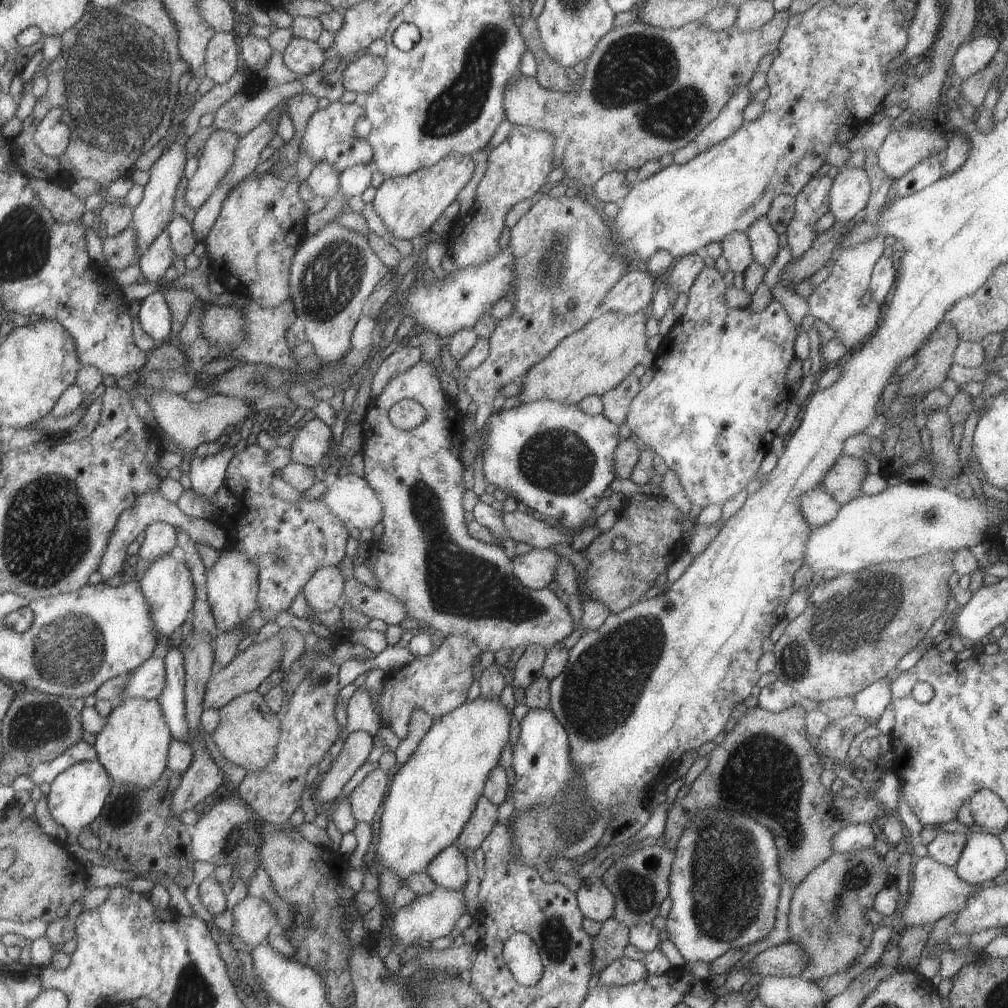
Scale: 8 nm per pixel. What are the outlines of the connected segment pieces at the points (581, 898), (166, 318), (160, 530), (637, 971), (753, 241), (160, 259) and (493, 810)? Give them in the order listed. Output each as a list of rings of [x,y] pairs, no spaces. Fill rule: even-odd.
[[[589,875],[581,879],[574,893],[579,910],[585,918],[600,923],[612,916],[614,898],[600,878]]]
[[[161,291],[148,294],[140,302],[137,320],[143,332],[157,342],[172,336],[171,311],[167,308]]]
[[[151,522],[144,530],[144,542],[140,545],[138,556],[153,562],[169,554],[176,545],[176,529],[167,522]]]
[[[623,957],[609,964],[598,974],[599,986],[627,986],[638,980],[648,978],[649,974],[640,960]]]
[[[766,214],[759,216],[755,222],[749,224],[746,235],[749,239],[753,260],[759,262],[763,268],[769,268],[780,247],[777,242],[778,234],[771,228]]]
[[[164,229],[138,256],[137,265],[142,276],[149,282],[161,279],[174,258],[167,230]]]
[[[481,795],[469,820],[457,837],[456,847],[462,853],[479,848],[495,823],[497,823],[497,805]]]

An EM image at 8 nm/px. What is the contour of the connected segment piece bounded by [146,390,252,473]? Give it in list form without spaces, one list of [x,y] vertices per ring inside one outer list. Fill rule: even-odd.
[[[167,390],[147,393],[146,401],[153,412],[160,434],[168,435],[175,446],[181,448],[183,452],[182,462],[178,468],[185,473],[189,470],[191,452],[201,442],[216,441],[227,426],[241,423],[252,412],[248,402],[221,393],[211,393],[205,400],[196,403],[189,402],[183,395]]]

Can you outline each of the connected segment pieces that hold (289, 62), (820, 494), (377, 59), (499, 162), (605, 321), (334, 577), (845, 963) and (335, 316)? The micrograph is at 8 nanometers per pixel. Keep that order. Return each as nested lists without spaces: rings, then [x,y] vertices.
[[[291,37],[282,52],[282,61],[285,66],[299,76],[322,70],[324,59],[323,49],[317,44],[317,41],[307,39]]]
[[[807,490],[799,498],[799,512],[809,526],[817,528],[831,522],[841,505],[837,504],[825,490]]]
[[[365,53],[346,64],[342,71],[342,85],[345,91],[364,94],[373,90],[373,86],[385,76],[383,57]]]
[[[512,125],[507,137],[493,147],[486,157],[486,169],[479,181],[473,205],[468,213],[457,215],[445,228],[447,252],[454,266],[467,268],[483,264],[485,260],[499,254],[497,240],[503,228],[509,209],[517,202],[530,198],[539,190],[547,188],[547,174],[553,170],[553,138],[543,130],[529,126]]]
[[[649,308],[637,310],[631,316],[621,312],[603,313],[563,338],[543,360],[527,370],[518,394],[521,403],[557,400],[563,404],[577,404],[589,394],[600,397],[615,388],[636,364],[652,368],[655,352],[645,344],[648,339],[645,332],[648,313]]]
[[[325,566],[311,574],[303,586],[303,596],[313,612],[325,612],[339,604],[344,581],[336,566]]]
[[[872,847],[863,848],[859,852],[833,853],[797,884],[790,899],[788,937],[791,942],[799,944],[799,948],[807,956],[807,964],[800,974],[801,977],[811,982],[823,982],[836,972],[845,972],[855,962],[855,958],[871,942],[875,929],[875,925],[868,921],[865,912],[871,910],[876,892],[887,888],[891,883],[883,858]]]
[[[327,222],[315,234],[304,236],[289,264],[289,298],[304,326],[307,342],[323,362],[341,360],[350,348],[350,336],[363,302],[387,274],[388,268],[369,248],[368,239],[335,222]]]

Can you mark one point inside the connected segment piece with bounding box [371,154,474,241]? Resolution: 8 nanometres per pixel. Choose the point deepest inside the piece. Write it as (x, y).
(407, 205)

